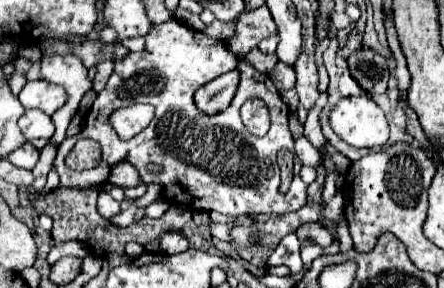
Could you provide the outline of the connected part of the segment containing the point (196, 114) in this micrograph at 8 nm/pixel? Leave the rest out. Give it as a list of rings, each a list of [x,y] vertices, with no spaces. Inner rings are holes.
[[[171,18],[163,24],[155,24],[155,30],[147,34],[147,46],[143,52],[129,52],[125,58],[115,60],[113,64],[115,70],[87,112],[83,130],[77,136],[65,138],[59,146],[53,168],[61,178],[61,186],[87,188],[103,184],[113,164],[129,160],[139,170],[143,184],[161,184],[167,200],[175,200],[193,210],[217,210],[227,216],[283,216],[307,204],[307,184],[299,178],[301,162],[295,156],[293,136],[289,132],[289,108],[281,100],[281,94],[267,74],[261,74],[243,62],[243,80],[231,106],[217,116],[207,116],[197,110],[193,102],[195,90],[239,64],[235,54],[227,50],[225,42],[213,40],[207,34],[183,26]],[[249,98],[261,98],[271,108],[271,128],[263,138],[249,134],[241,122],[239,108]],[[137,102],[153,104],[157,108],[157,120],[153,120],[147,130],[139,132],[135,138],[119,140],[117,132],[109,124],[109,114],[115,108]],[[79,138],[93,138],[101,144],[101,166],[85,172],[73,172],[65,166],[65,156]],[[281,148],[287,148],[295,156],[295,178],[287,194],[279,194],[277,152]],[[149,162],[161,166],[161,172],[151,172]]]

